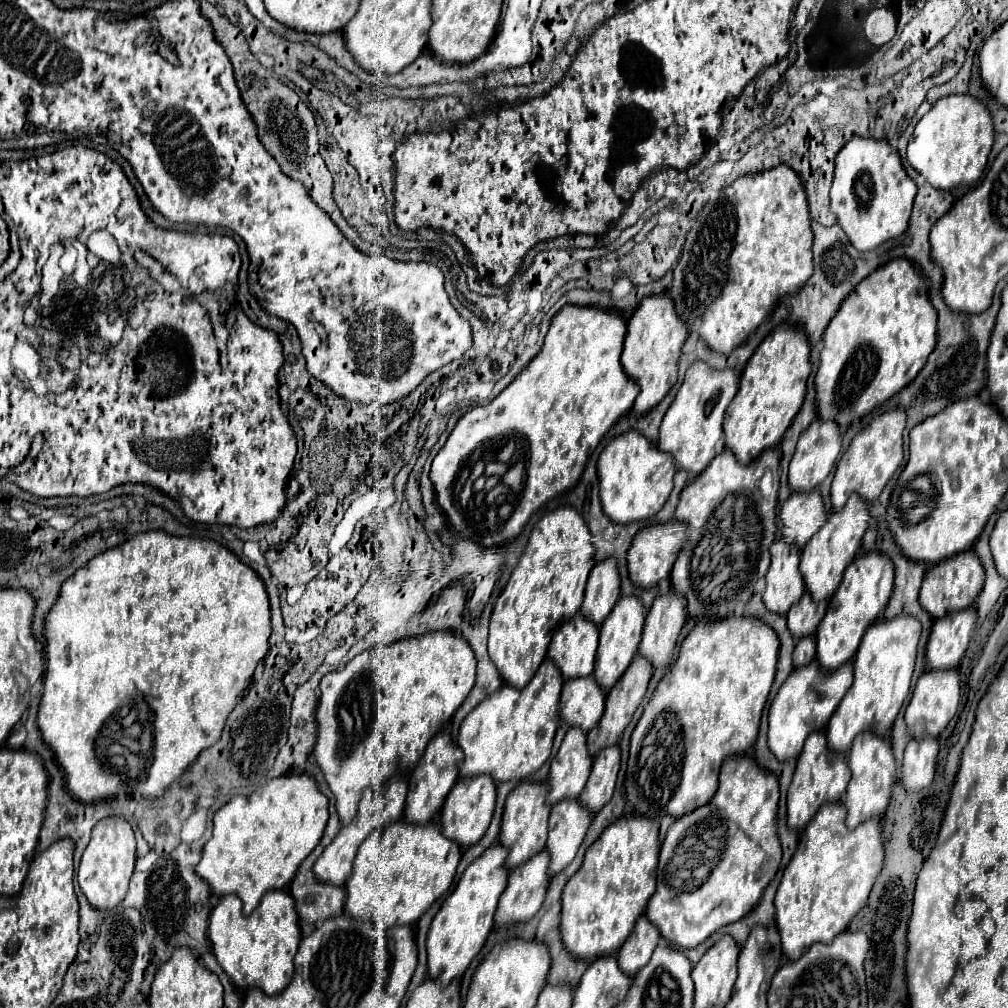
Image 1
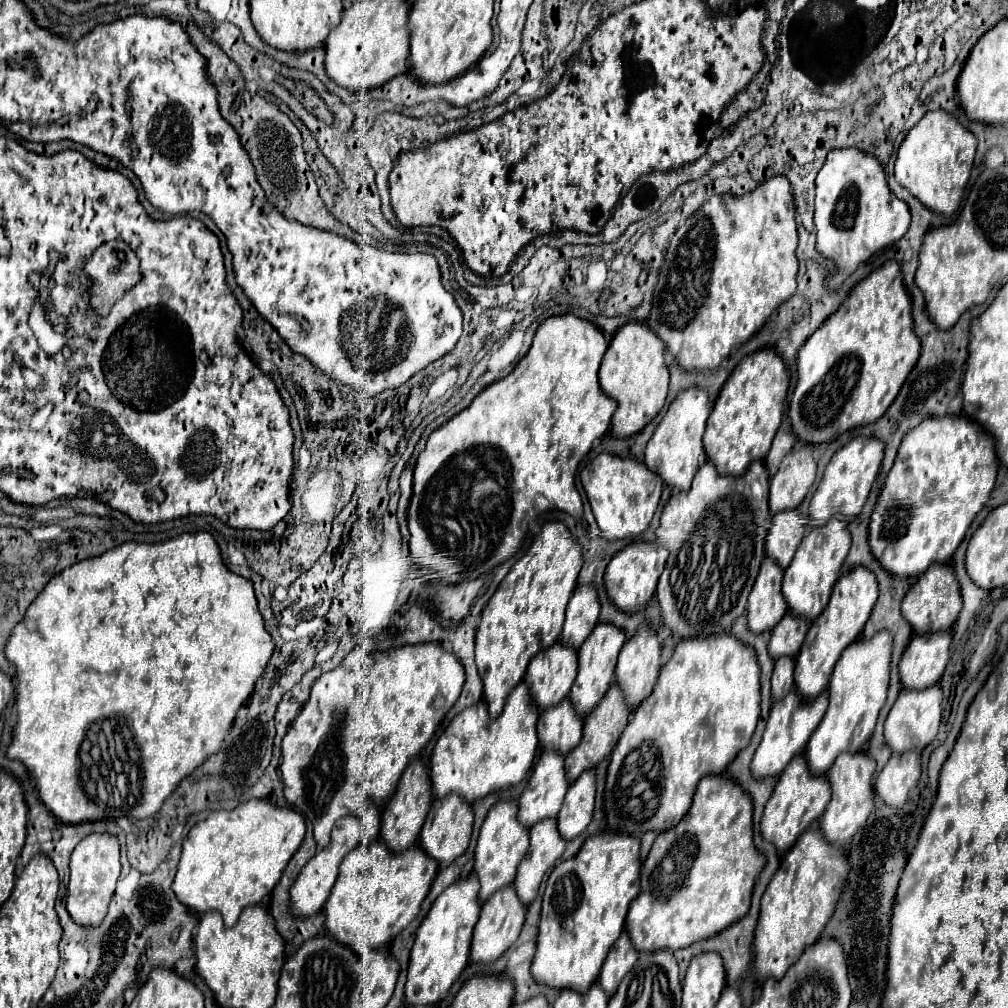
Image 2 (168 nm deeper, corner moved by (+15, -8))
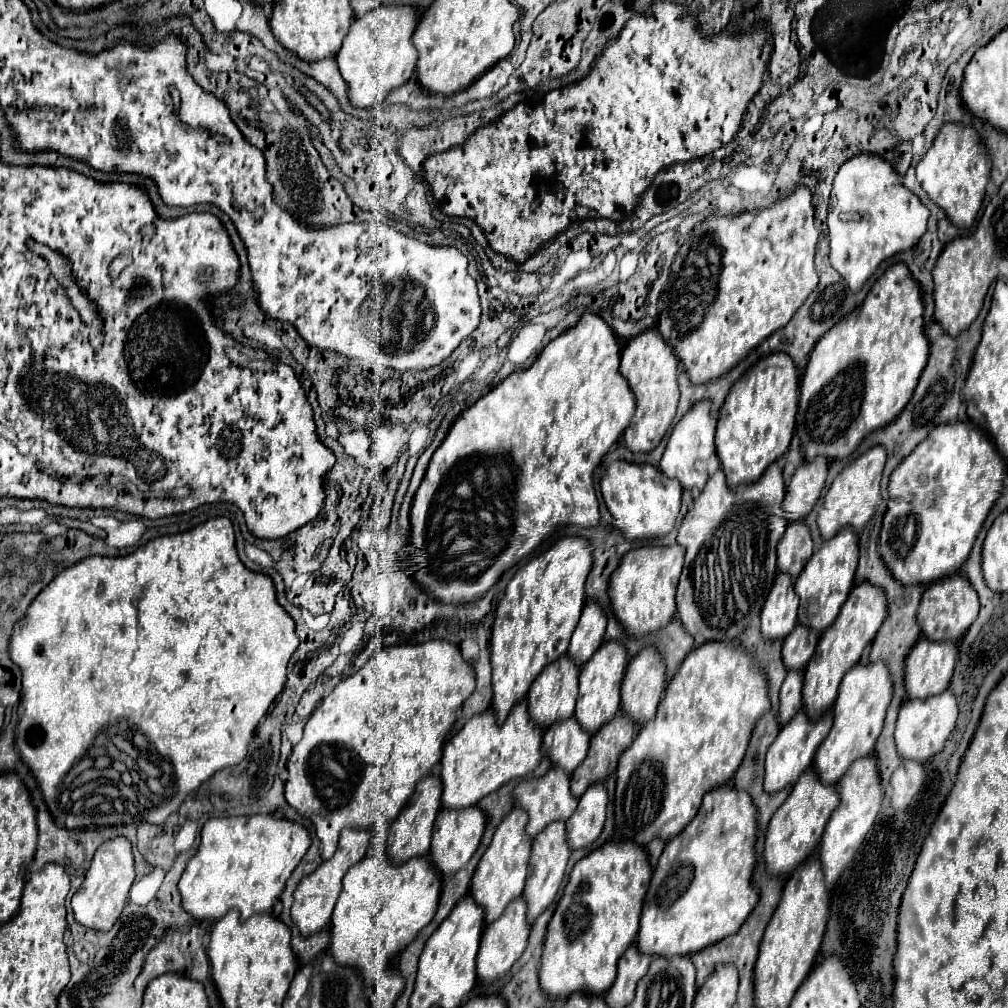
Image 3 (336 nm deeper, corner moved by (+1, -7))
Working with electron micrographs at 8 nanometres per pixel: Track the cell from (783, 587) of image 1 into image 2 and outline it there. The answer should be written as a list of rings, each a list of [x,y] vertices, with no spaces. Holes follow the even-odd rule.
[[[764,559],[756,583],[748,597],[748,627],[756,633],[770,631],[788,611],[788,605],[780,593],[782,569],[772,561]]]

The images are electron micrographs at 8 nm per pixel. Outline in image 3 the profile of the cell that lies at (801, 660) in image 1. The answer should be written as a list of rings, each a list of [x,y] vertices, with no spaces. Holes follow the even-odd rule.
[[[788,670],[786,680],[780,688],[780,724],[786,724],[802,708],[802,686],[804,678],[800,670]]]

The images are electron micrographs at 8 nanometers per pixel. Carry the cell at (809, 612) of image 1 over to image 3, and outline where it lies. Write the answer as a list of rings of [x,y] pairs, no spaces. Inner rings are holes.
[[[798,624],[786,638],[782,646],[782,660],[786,662],[788,670],[804,670],[814,648],[818,644],[820,634],[812,628]]]

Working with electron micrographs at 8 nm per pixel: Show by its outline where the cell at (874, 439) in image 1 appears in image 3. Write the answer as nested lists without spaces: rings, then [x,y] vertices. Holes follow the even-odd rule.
[[[882,444],[872,446],[862,456],[858,456],[852,464],[848,464],[832,482],[824,496],[822,510],[818,512],[818,528],[824,540],[832,538],[842,526],[852,526],[856,532],[864,528],[864,524],[872,518],[876,512],[882,496],[880,496],[880,480],[882,470],[886,464],[886,448]]]

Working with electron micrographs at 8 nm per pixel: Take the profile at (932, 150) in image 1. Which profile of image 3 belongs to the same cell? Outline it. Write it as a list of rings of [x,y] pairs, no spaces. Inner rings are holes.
[[[946,122],[936,134],[928,152],[920,158],[916,166],[916,180],[948,216],[948,220],[956,226],[970,228],[978,216],[982,206],[982,198],[986,192],[986,180],[990,176],[990,156],[988,150],[978,136],[978,132],[970,126]]]

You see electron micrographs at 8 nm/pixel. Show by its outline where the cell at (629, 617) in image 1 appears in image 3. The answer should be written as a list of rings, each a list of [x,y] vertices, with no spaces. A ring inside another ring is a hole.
[[[608,640],[582,666],[580,692],[578,692],[574,718],[578,718],[578,722],[582,722],[582,726],[586,726],[586,730],[590,730],[590,734],[600,730],[620,710],[620,686],[622,686],[626,664],[628,664],[626,648],[618,640]]]

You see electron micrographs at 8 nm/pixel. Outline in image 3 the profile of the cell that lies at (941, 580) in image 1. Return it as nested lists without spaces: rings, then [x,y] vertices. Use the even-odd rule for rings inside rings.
[[[958,574],[932,582],[922,594],[922,602],[918,608],[918,624],[922,626],[922,634],[928,640],[958,642],[966,634],[966,630],[970,628],[976,616],[978,616],[978,596],[974,594],[974,588],[970,586],[970,582],[966,582],[966,578]]]

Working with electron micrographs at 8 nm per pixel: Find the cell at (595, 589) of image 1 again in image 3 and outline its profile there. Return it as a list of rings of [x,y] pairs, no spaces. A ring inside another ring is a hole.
[[[594,600],[586,602],[586,606],[582,610],[582,618],[572,634],[568,656],[574,658],[578,664],[588,662],[592,658],[592,654],[598,650],[598,646],[602,644],[604,632],[606,632],[604,610]]]

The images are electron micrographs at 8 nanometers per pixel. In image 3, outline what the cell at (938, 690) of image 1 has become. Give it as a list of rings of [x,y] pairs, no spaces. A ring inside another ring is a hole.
[[[944,690],[942,694],[936,694],[936,696],[928,696],[924,700],[904,702],[900,708],[896,732],[894,732],[898,752],[902,754],[904,760],[926,762],[928,758],[936,756],[944,748],[944,742],[948,740],[948,736],[956,726],[956,718],[958,718],[958,706],[950,690]]]

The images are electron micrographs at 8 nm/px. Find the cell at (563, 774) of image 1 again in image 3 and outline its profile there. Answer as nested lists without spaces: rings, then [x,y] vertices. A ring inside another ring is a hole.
[[[560,766],[550,768],[542,778],[522,782],[514,790],[514,800],[520,808],[524,808],[528,812],[528,818],[530,818],[528,820],[528,836],[532,836],[532,838],[536,834],[540,834],[550,822],[568,820],[578,806],[578,798],[574,798],[570,792],[570,776]]]

